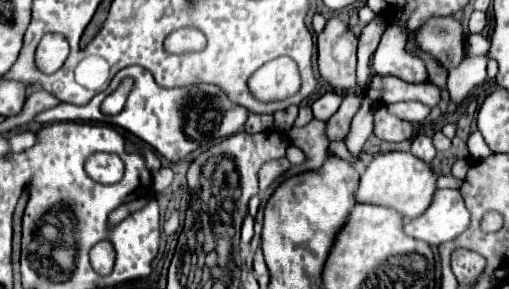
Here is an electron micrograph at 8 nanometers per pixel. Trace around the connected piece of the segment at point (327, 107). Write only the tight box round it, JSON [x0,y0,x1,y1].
[311,93,343,121]

